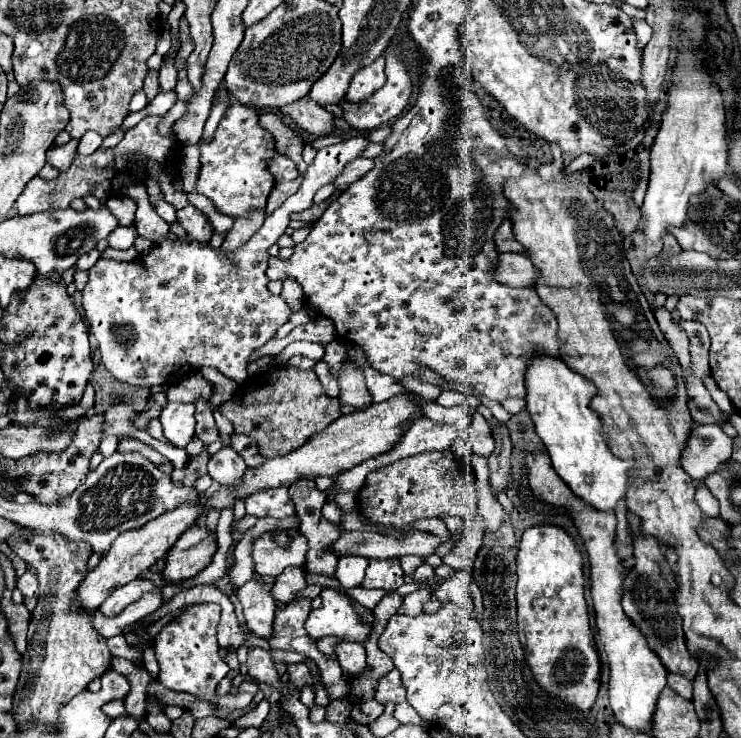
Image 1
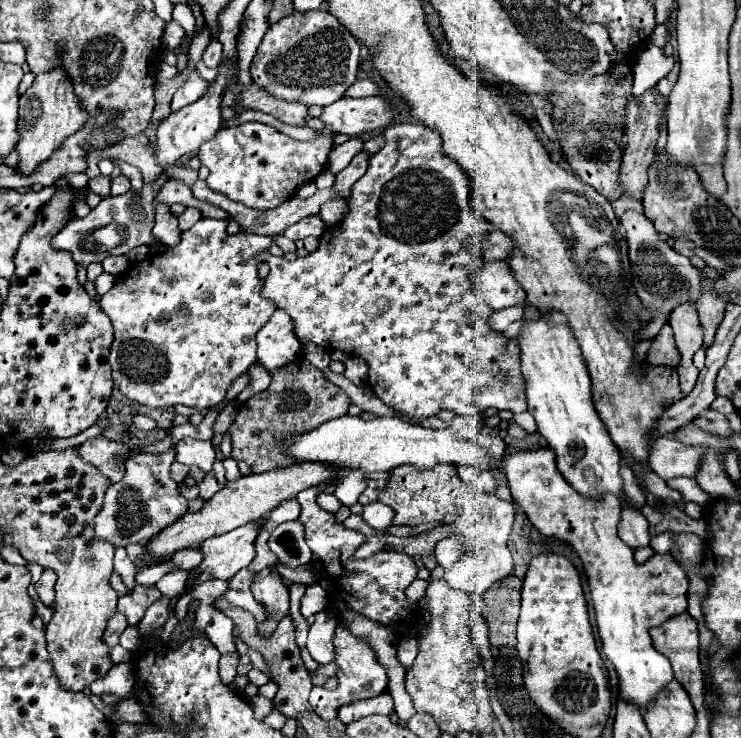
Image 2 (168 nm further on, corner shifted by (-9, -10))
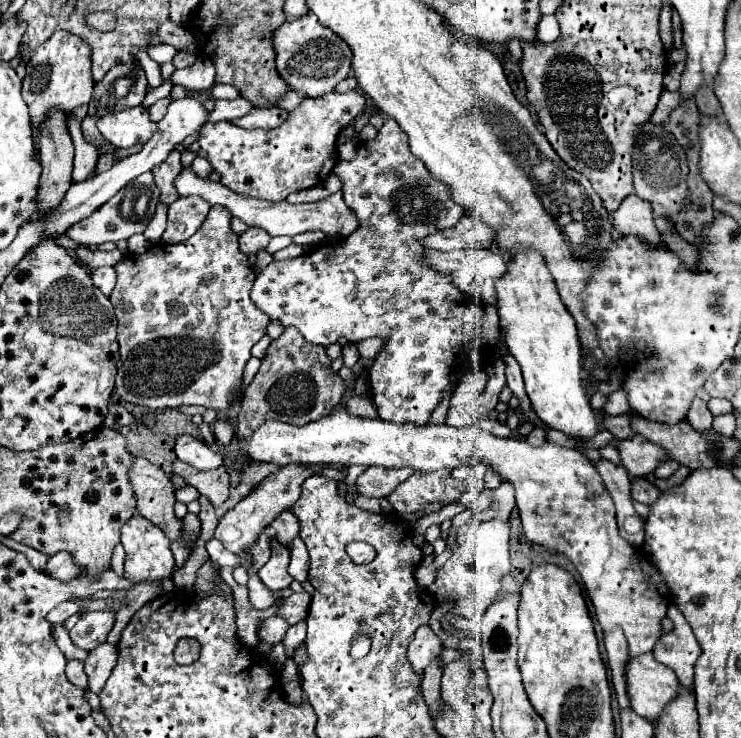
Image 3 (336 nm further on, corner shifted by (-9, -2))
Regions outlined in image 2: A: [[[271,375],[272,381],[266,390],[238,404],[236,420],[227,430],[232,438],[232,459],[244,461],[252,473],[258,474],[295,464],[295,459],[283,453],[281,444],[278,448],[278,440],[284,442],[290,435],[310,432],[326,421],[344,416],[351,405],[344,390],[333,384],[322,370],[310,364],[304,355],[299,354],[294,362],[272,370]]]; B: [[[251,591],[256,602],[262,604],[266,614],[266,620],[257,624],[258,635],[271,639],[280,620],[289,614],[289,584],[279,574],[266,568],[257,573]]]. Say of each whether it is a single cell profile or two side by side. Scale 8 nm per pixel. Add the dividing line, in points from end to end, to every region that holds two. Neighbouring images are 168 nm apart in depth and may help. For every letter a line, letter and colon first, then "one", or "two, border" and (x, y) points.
A: one
B: one

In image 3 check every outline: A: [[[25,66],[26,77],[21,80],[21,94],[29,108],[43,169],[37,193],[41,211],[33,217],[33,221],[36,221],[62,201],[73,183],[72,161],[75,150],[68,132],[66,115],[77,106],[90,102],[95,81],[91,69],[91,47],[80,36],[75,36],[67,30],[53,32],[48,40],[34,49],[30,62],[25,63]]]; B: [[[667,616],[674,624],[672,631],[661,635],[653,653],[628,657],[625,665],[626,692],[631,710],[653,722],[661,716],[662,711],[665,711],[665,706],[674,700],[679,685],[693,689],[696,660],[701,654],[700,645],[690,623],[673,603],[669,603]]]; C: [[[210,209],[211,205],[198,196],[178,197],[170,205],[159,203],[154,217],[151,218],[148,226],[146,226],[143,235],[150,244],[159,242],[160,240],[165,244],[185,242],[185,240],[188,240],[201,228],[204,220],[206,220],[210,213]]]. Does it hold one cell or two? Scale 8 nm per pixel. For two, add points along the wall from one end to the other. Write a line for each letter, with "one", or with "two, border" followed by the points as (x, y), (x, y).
A: two, border (66, 113), (58, 107), (53, 107), (45, 115), (35, 133)
B: two, border (653, 653), (653, 657), (657, 661), (664, 663), (674, 672), (679, 684)
C: two, border (168, 205), (166, 208), (166, 224), (160, 239)

